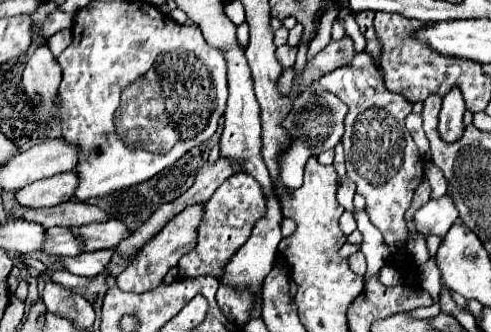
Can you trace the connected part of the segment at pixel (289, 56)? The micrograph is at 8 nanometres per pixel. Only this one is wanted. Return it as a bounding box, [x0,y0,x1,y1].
[277,45,299,69]

